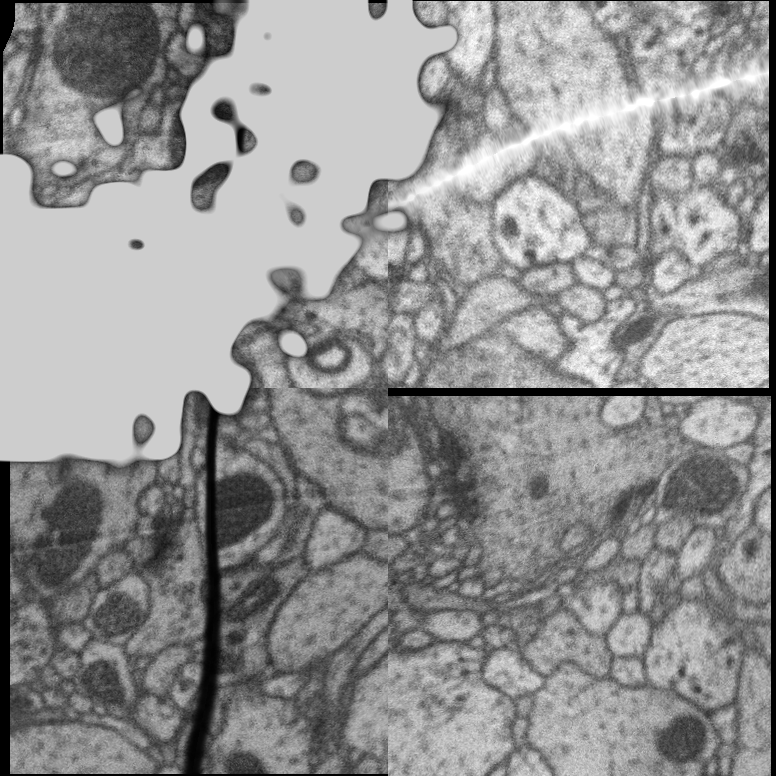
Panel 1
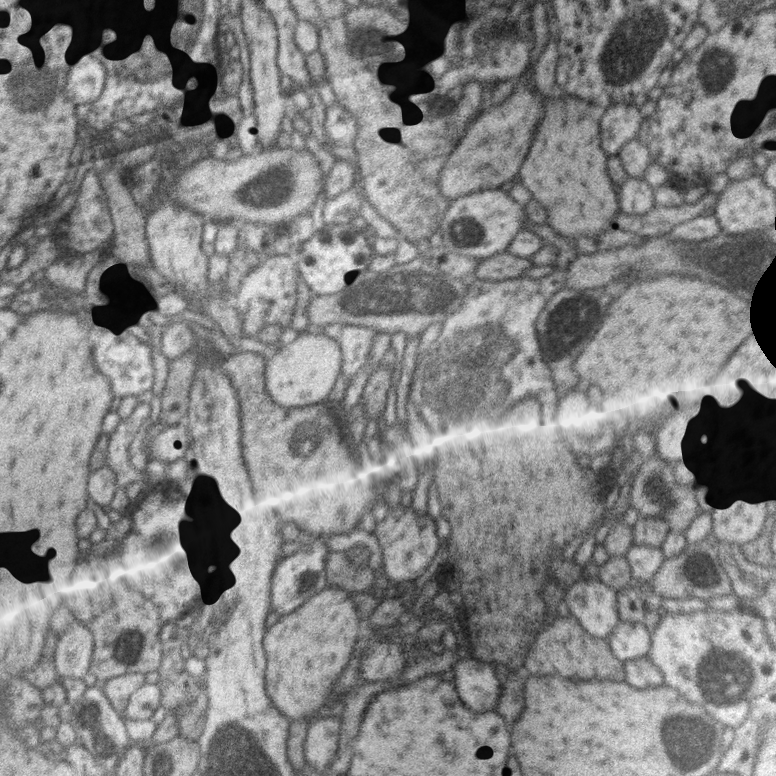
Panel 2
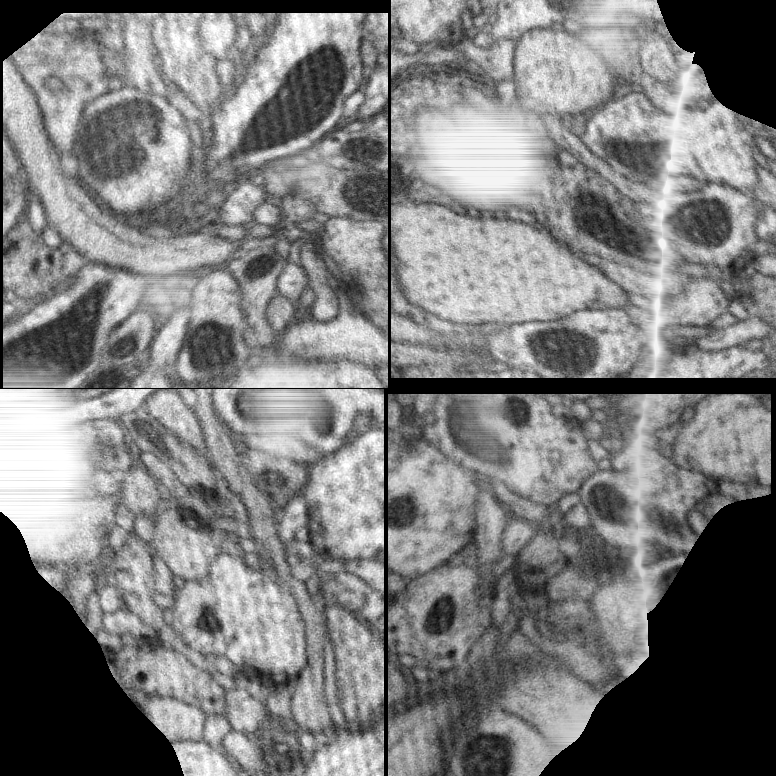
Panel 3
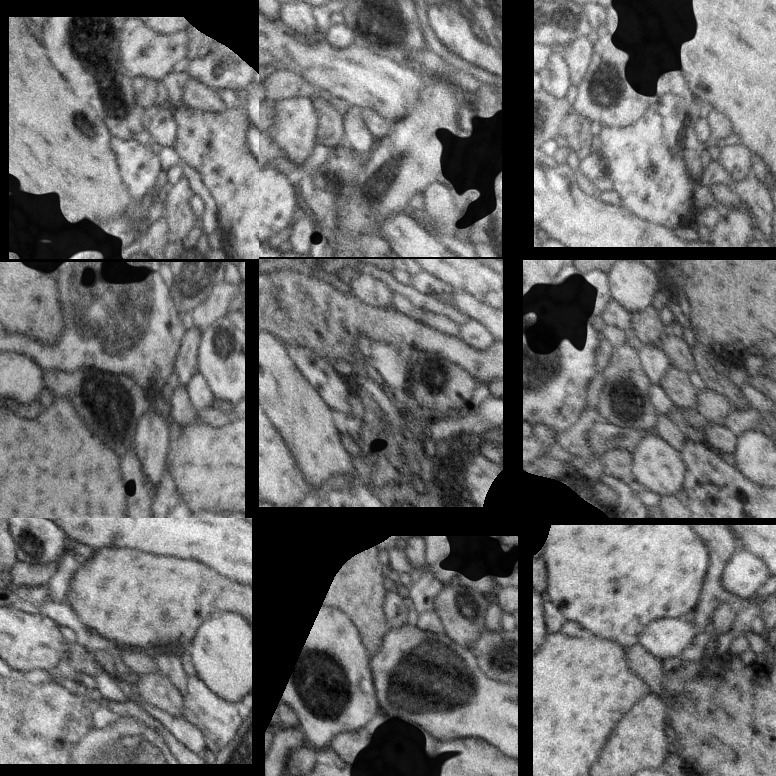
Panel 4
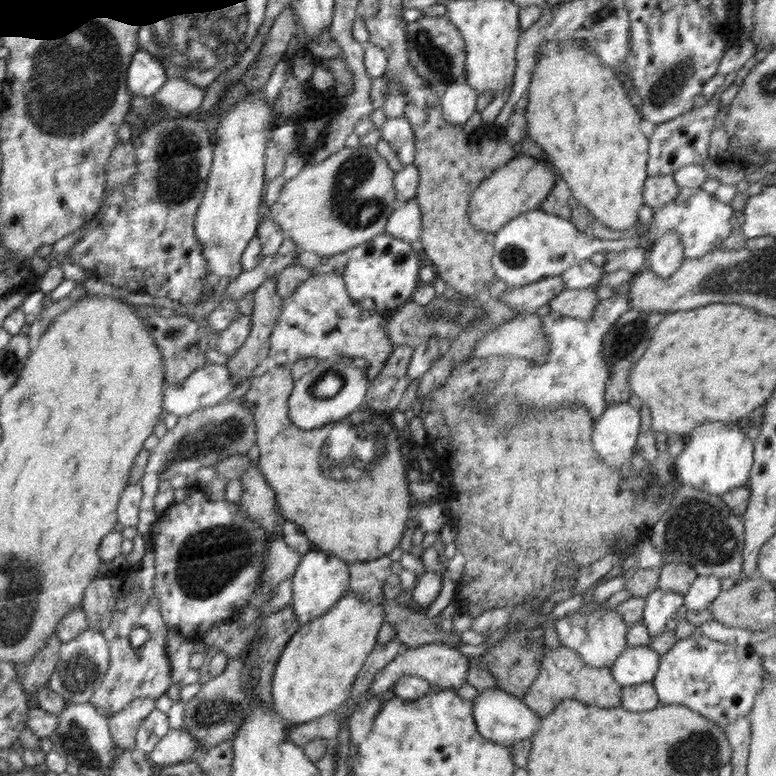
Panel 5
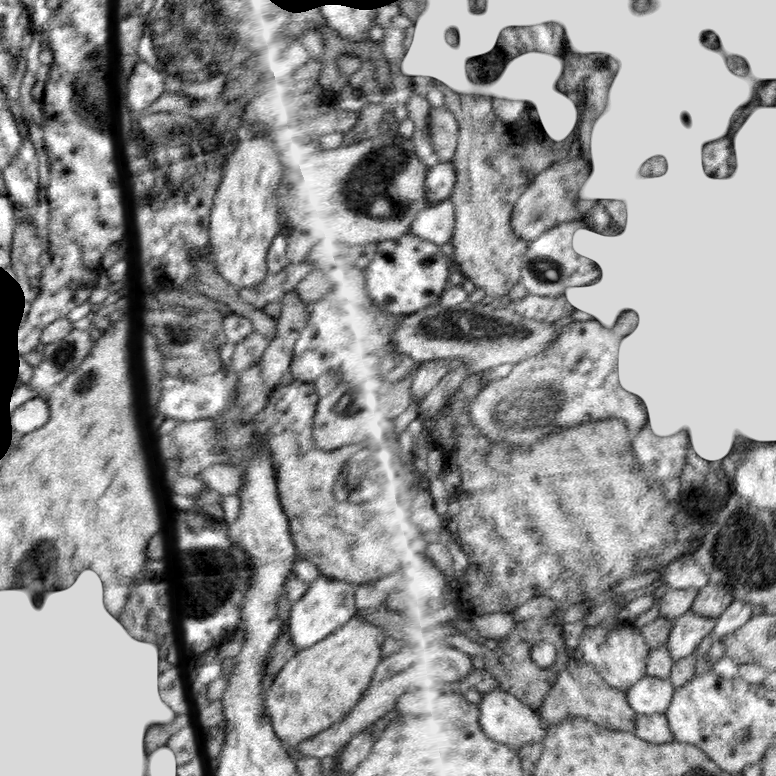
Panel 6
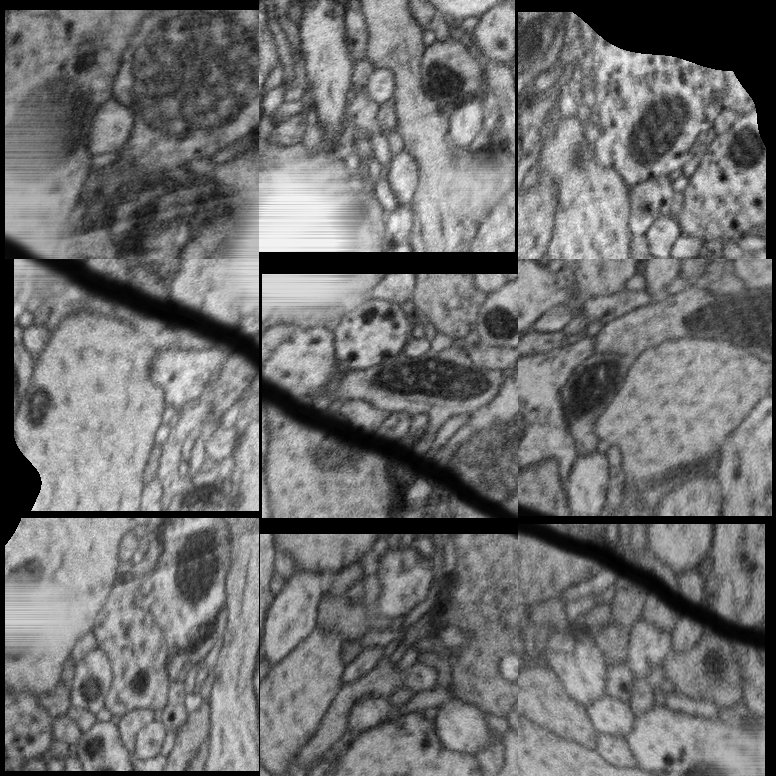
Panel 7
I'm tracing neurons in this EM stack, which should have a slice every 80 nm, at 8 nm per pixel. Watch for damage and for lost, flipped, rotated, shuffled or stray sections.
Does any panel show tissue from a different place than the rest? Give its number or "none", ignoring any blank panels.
3

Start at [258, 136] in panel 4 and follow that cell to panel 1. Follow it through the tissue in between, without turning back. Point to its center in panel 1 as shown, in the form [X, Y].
[11, 78]

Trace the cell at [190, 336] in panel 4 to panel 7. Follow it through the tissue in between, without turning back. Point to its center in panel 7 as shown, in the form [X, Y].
[532, 343]

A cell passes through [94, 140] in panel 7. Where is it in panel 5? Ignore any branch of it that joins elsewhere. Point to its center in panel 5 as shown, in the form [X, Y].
[145, 77]

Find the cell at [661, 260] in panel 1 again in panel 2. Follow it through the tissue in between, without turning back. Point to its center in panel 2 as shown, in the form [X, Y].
[636, 198]

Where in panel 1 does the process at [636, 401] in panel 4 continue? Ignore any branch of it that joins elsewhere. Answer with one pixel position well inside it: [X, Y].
[750, 564]

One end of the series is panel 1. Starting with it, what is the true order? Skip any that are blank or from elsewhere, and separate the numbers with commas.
1, 5, 6, 7, 2, 4

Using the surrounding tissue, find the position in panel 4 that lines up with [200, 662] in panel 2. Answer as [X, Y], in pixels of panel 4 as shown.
[552, 151]

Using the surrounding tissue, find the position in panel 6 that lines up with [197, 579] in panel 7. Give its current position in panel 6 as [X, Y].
[195, 596]

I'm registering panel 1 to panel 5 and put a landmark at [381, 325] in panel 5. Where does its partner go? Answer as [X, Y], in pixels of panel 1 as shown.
[385, 297]

